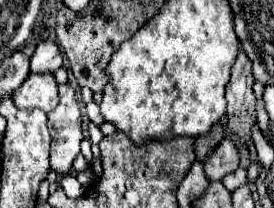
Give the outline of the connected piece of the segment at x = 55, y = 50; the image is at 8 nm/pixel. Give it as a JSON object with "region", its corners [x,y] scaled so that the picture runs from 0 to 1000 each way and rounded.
{"region":[[[150,197],[113,274],[113,351],[193,351],[230,313],[223,245],[193,197]]]}

